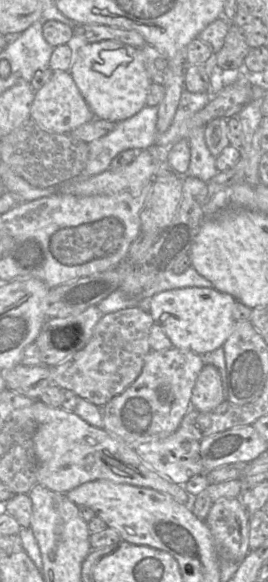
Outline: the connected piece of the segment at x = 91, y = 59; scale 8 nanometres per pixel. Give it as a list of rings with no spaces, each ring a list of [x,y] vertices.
[[[113,40],[76,44],[69,72],[95,118],[113,122],[131,118],[145,107],[153,83],[145,68],[140,47]]]

